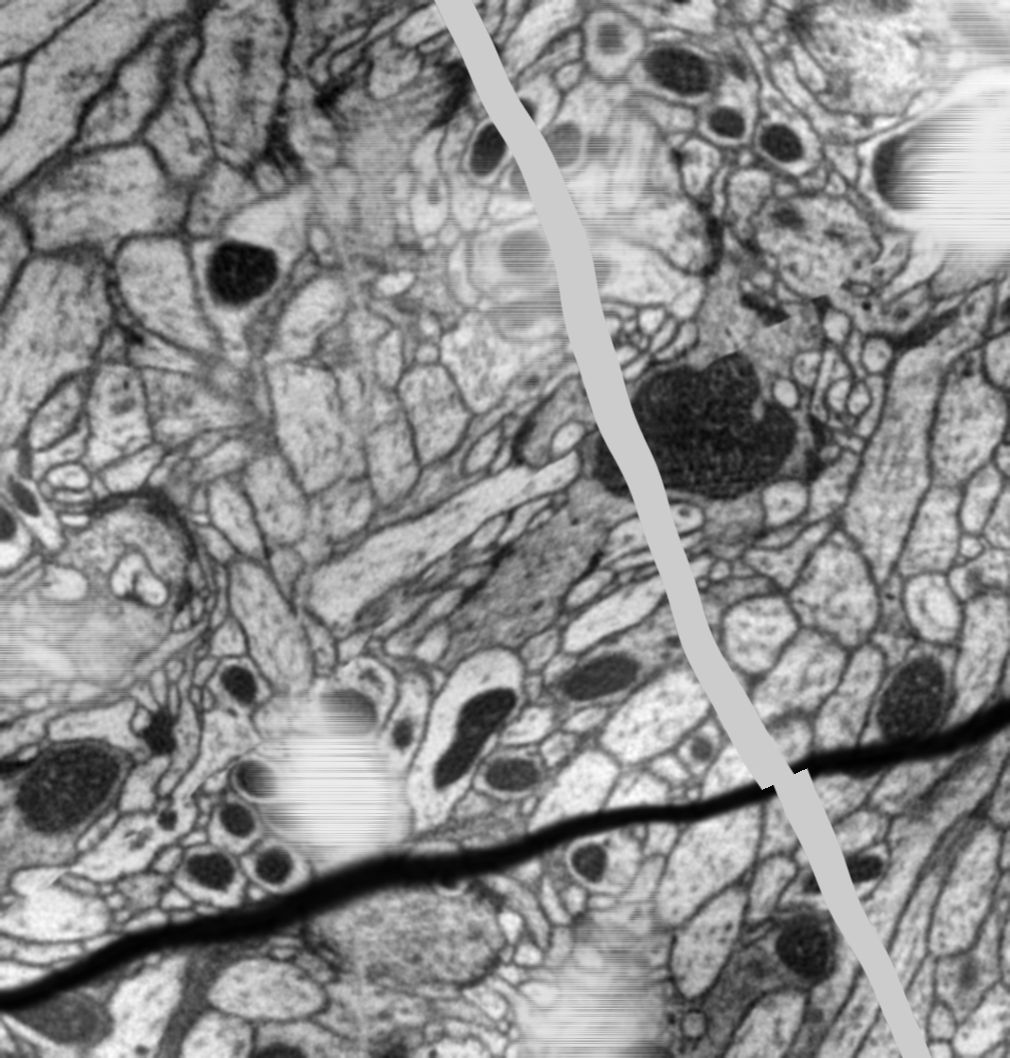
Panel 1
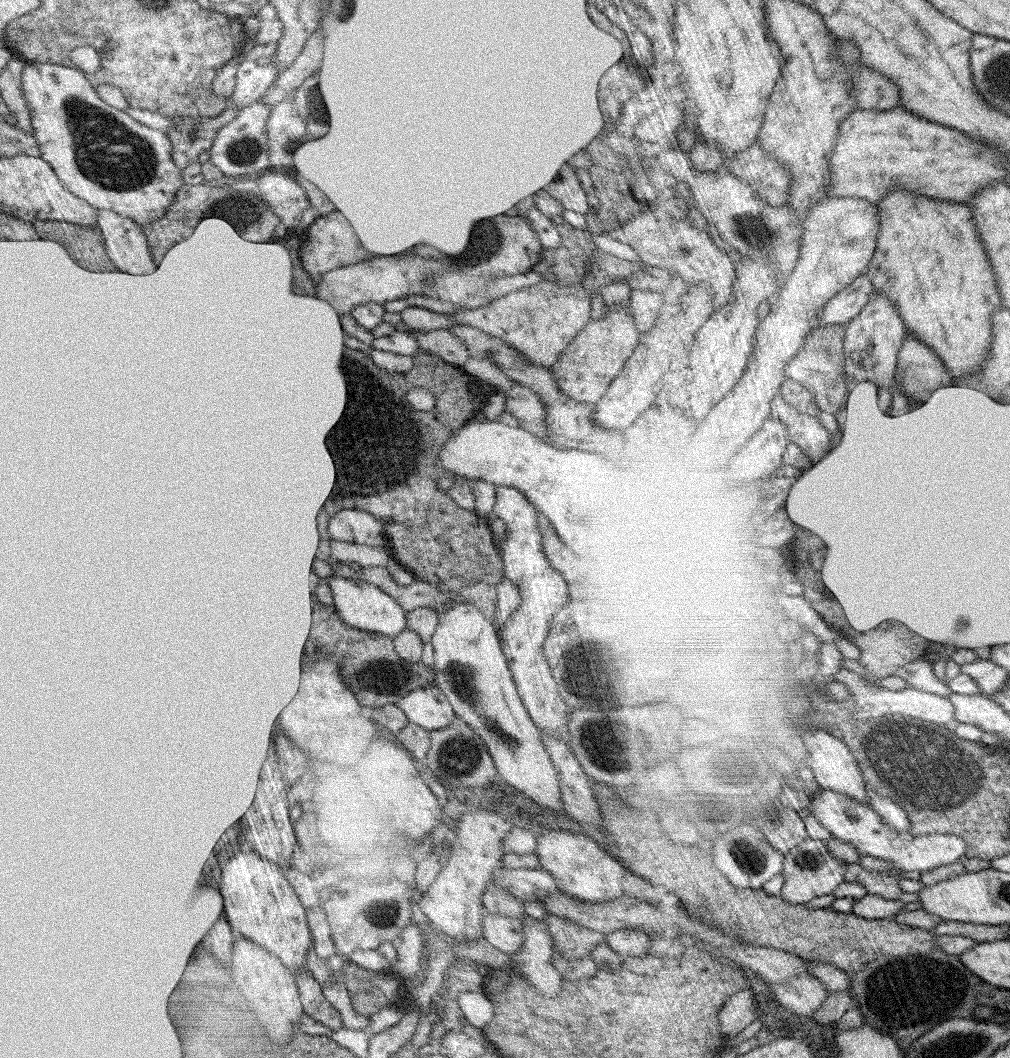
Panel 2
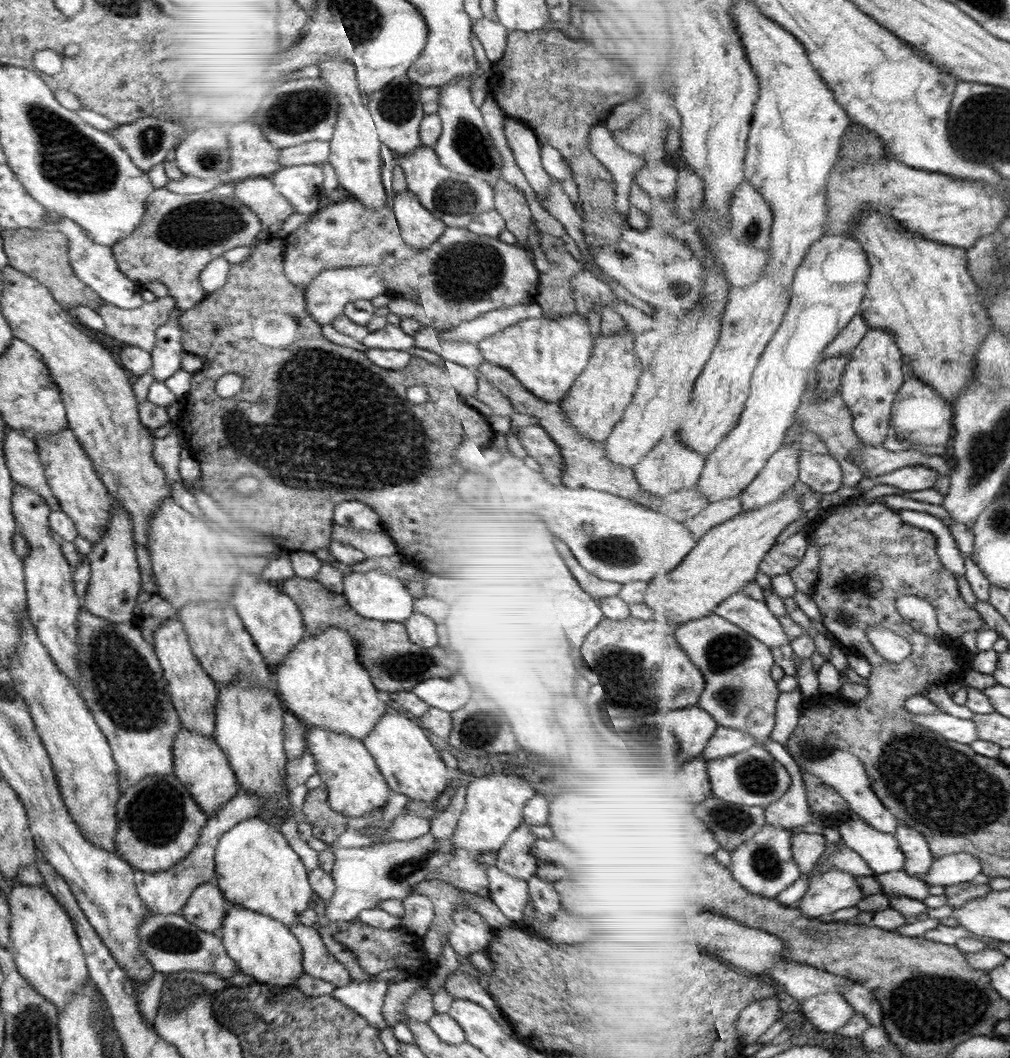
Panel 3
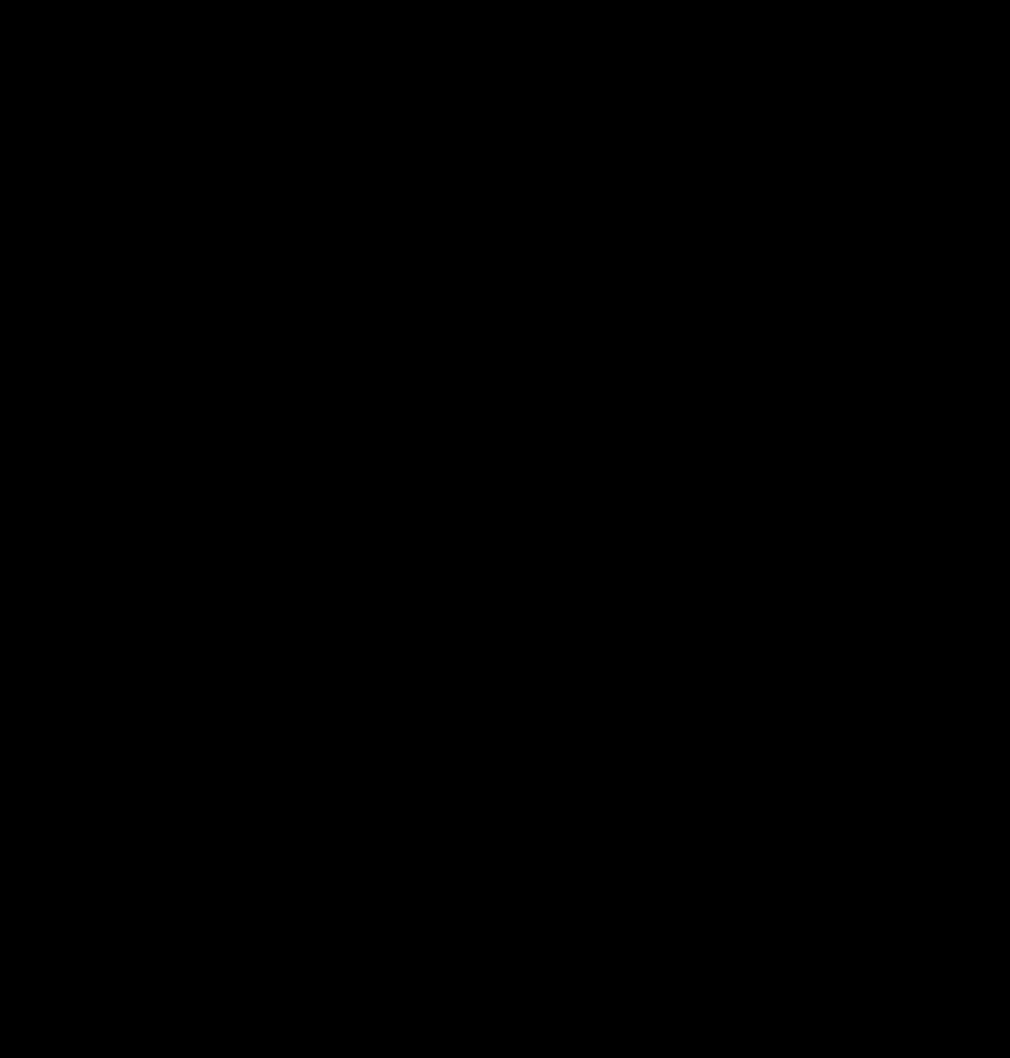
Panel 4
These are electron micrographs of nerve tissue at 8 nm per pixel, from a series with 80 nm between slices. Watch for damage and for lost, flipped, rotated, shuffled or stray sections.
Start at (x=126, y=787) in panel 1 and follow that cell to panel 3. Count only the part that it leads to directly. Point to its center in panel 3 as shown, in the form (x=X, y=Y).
(x=843, y=772)

